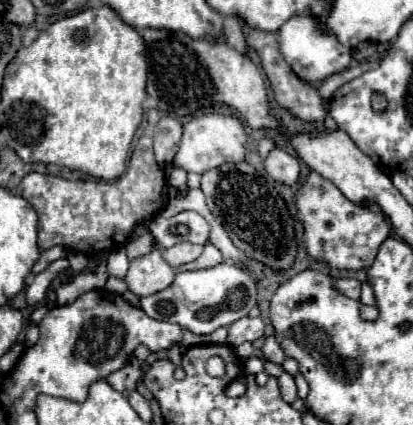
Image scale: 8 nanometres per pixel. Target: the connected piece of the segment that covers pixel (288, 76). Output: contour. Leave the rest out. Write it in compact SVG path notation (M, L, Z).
M242 25L242 29L244 29L244 35L246 35L248 45L252 45L252 49L258 53L258 57L260 57L260 61L262 61L262 69L264 69L264 73L266 73L268 79L270 79L270 85L272 85L274 95L276 95L276 101L278 101L284 109L296 113L296 115L298 115L300 119L304 119L304 121L322 121L324 115L326 115L326 111L324 111L324 107L322 107L322 97L318 97L318 93L316 93L316 89L314 89L312 85L302 83L302 81L292 73L292 69L286 65L286 61L282 59L280 51L278 51L278 33L262 33L262 31L250 29L248 25Z

